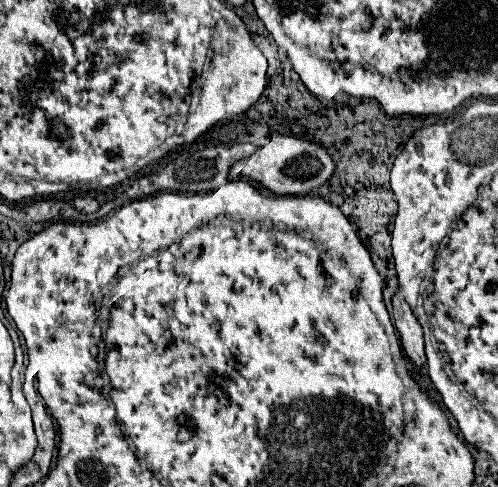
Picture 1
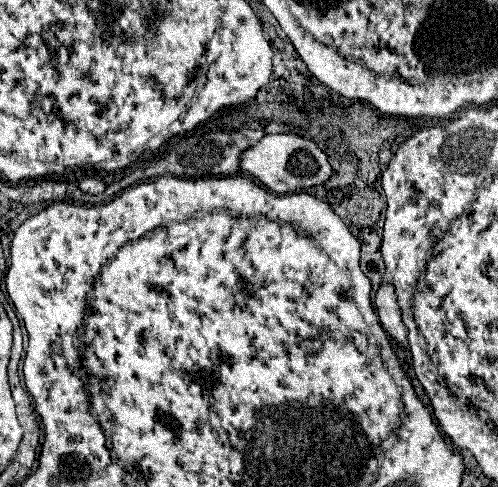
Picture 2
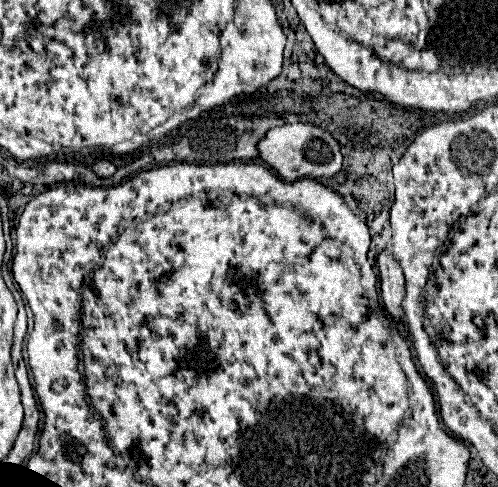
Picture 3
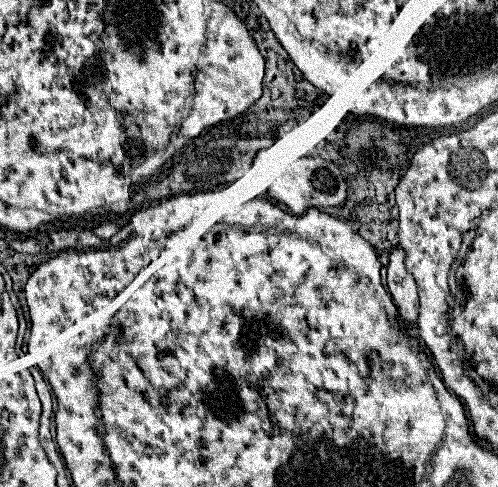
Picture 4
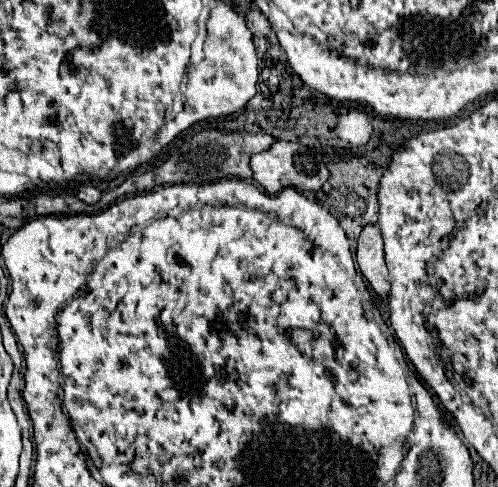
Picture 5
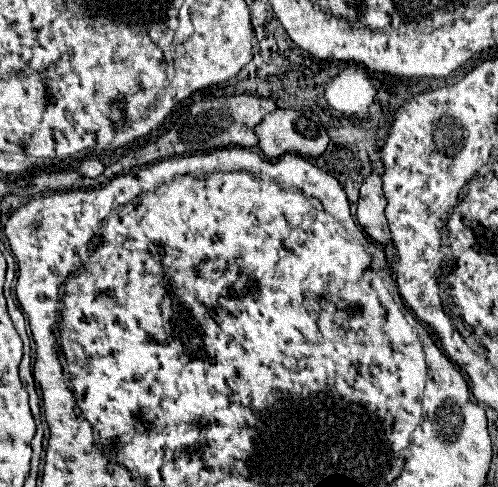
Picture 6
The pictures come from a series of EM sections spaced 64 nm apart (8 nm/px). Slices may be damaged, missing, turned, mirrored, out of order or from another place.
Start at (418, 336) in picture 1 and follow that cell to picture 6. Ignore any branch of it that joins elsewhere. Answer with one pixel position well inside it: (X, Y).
(372, 205)

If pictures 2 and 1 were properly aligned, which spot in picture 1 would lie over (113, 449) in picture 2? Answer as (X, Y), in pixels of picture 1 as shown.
(129, 453)

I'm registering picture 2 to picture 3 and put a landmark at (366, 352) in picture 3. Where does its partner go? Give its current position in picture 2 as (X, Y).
(362, 359)

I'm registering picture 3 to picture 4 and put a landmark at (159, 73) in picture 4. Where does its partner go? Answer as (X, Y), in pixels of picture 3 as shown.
(183, 43)

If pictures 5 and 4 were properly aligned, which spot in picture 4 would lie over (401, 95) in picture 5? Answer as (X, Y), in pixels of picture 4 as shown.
(418, 102)

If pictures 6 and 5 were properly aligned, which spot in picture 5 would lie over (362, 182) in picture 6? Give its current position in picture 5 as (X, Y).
(361, 218)

